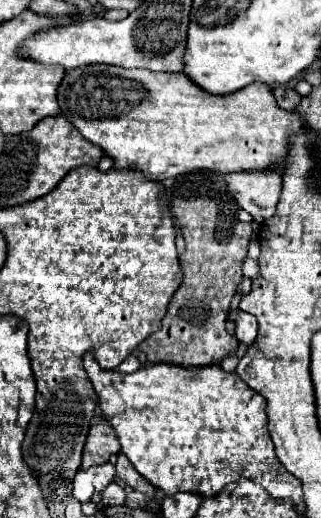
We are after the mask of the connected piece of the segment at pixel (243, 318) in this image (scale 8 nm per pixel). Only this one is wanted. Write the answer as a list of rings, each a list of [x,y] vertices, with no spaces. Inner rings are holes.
[[[239,311],[237,313],[237,327],[235,327],[235,335],[241,343],[245,345],[251,345],[257,337],[257,319],[255,315],[251,313],[245,313],[245,311]]]

